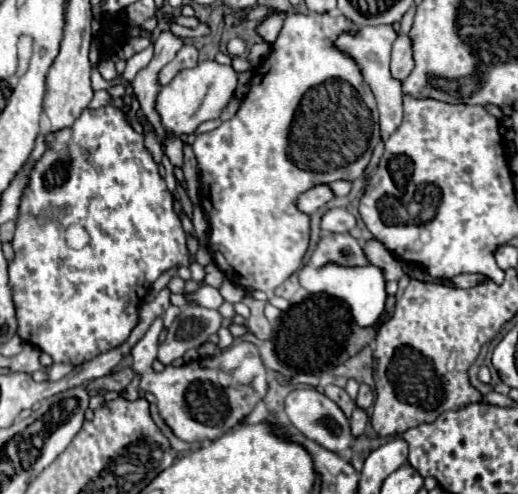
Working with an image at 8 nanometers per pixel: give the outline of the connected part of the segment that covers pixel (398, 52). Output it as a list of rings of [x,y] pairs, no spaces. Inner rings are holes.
[[[399,35],[391,53],[391,75],[403,81],[409,77],[411,71],[413,71],[413,51],[411,51],[409,37]]]

